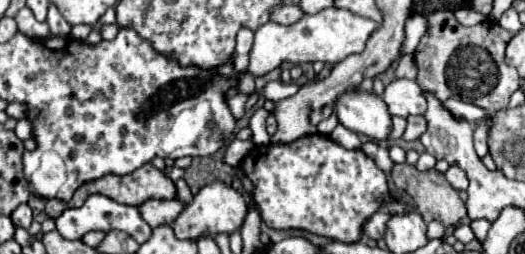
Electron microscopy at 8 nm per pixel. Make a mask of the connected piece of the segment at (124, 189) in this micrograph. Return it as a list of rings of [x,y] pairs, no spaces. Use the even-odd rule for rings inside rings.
[[[145,163],[143,167],[139,167],[139,169],[137,169],[135,173],[131,173],[131,175],[123,175],[123,177],[119,177],[119,175],[107,175],[107,177],[103,177],[103,179],[97,179],[97,181],[91,181],[91,183],[81,185],[81,187],[75,191],[75,195],[73,195],[73,199],[71,199],[69,203],[63,203],[63,201],[59,201],[59,199],[51,199],[51,201],[47,201],[47,205],[45,205],[45,213],[47,213],[51,219],[57,219],[65,209],[81,207],[81,205],[85,203],[85,199],[87,199],[89,195],[93,195],[93,193],[101,193],[101,195],[105,195],[105,197],[111,197],[111,199],[117,201],[117,203],[141,205],[143,201],[149,201],[149,199],[173,199],[175,193],[177,193],[177,189],[175,189],[173,181],[171,181],[163,171],[159,171],[159,169],[153,167],[151,163]]]

